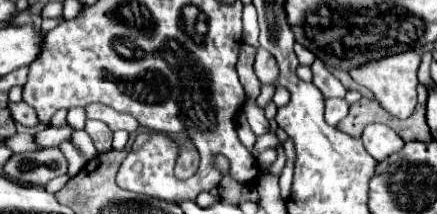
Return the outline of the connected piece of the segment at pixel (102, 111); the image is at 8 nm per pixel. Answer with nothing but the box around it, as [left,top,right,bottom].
[86,104,138,132]

